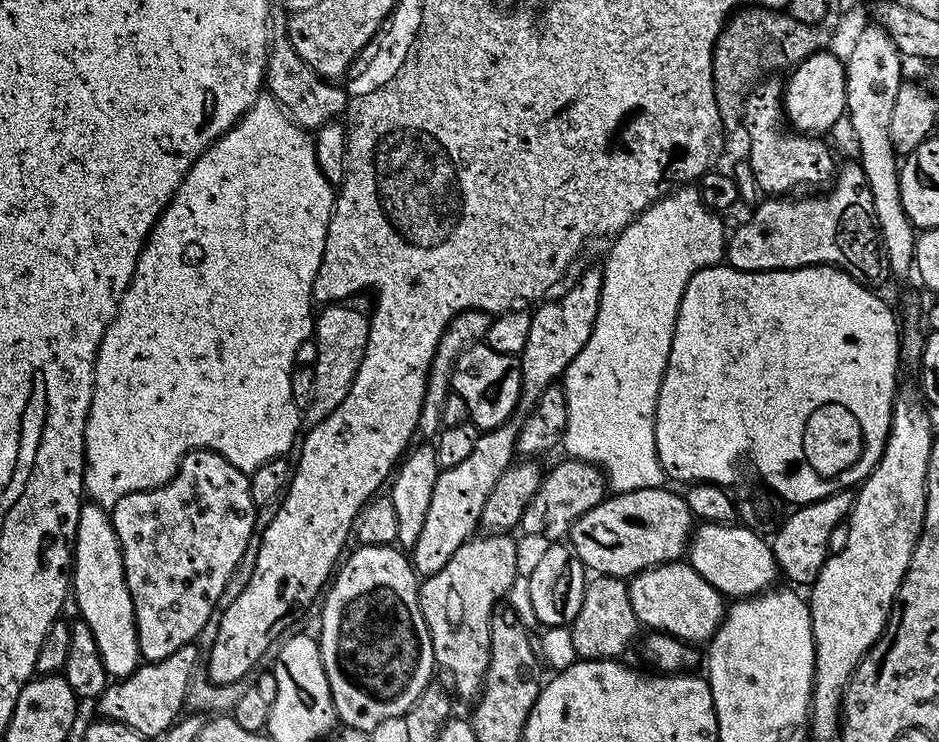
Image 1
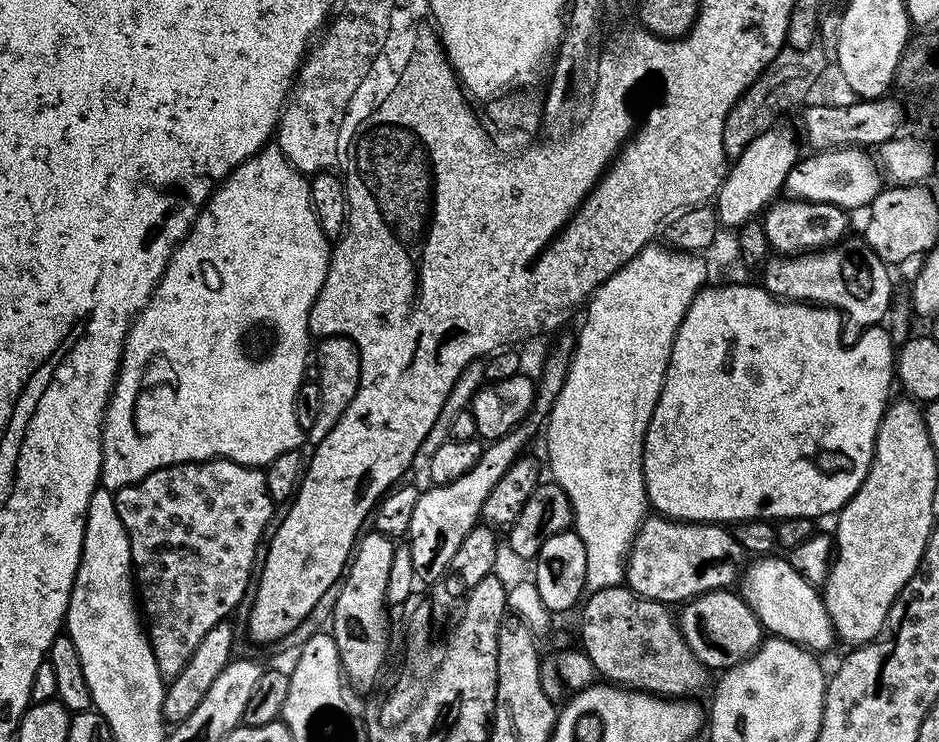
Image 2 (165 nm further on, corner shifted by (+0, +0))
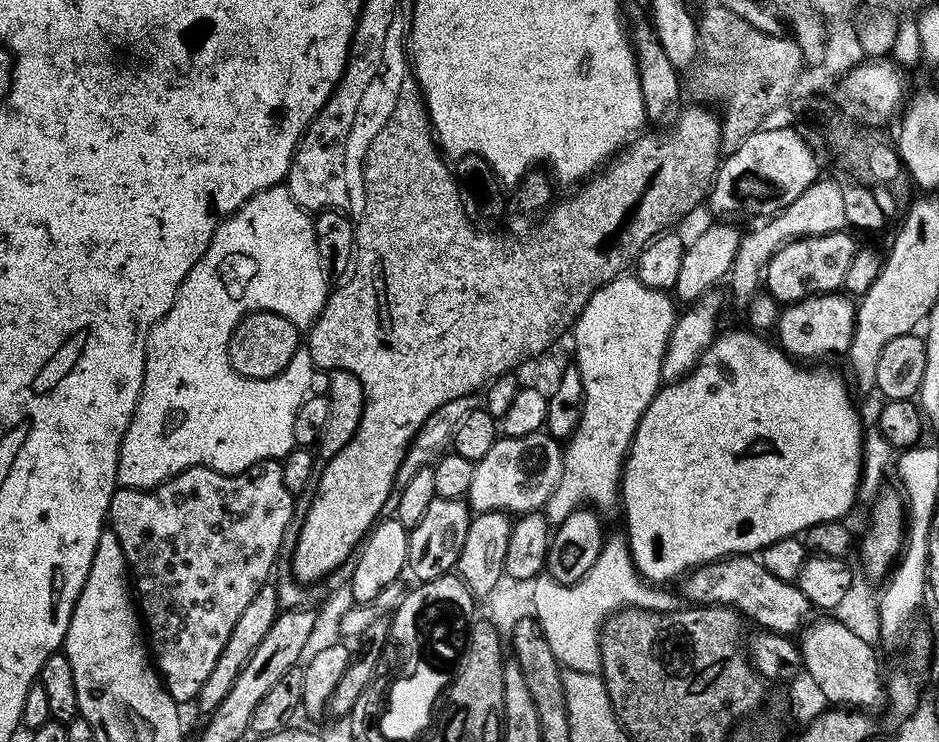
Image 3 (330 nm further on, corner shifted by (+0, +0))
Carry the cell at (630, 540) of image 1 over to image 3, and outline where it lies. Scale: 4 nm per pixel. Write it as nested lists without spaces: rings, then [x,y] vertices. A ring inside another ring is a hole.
[[[755,555],[730,556],[694,568],[683,577],[683,595],[700,606],[726,604],[735,608],[749,621],[753,620],[757,629],[777,632],[783,636],[795,637],[809,623],[808,615],[814,612],[812,604],[802,594],[795,582],[774,578]]]

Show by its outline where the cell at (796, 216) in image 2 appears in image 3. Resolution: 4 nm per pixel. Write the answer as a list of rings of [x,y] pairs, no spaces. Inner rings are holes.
[[[843,230],[821,236],[803,236],[800,240],[784,244],[772,255],[764,270],[763,287],[781,306],[805,300],[807,296],[843,289],[846,270],[850,270],[858,250],[858,243],[849,232]]]

